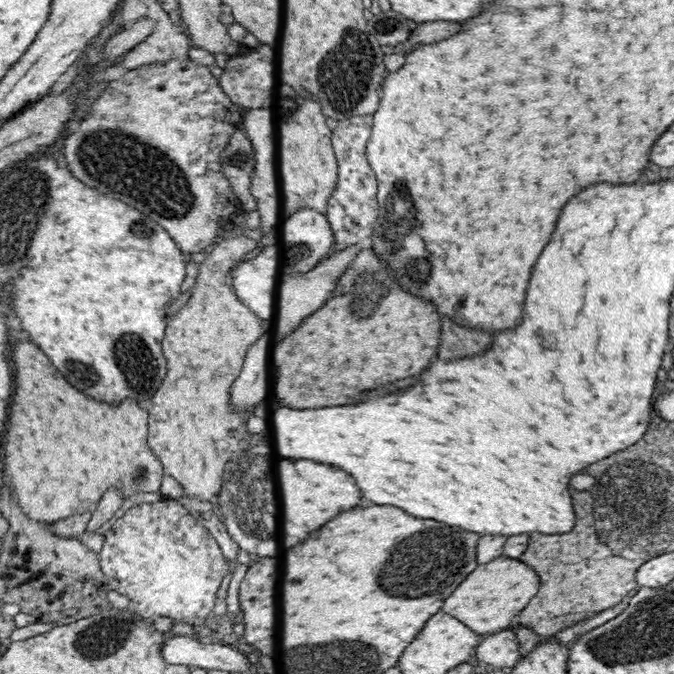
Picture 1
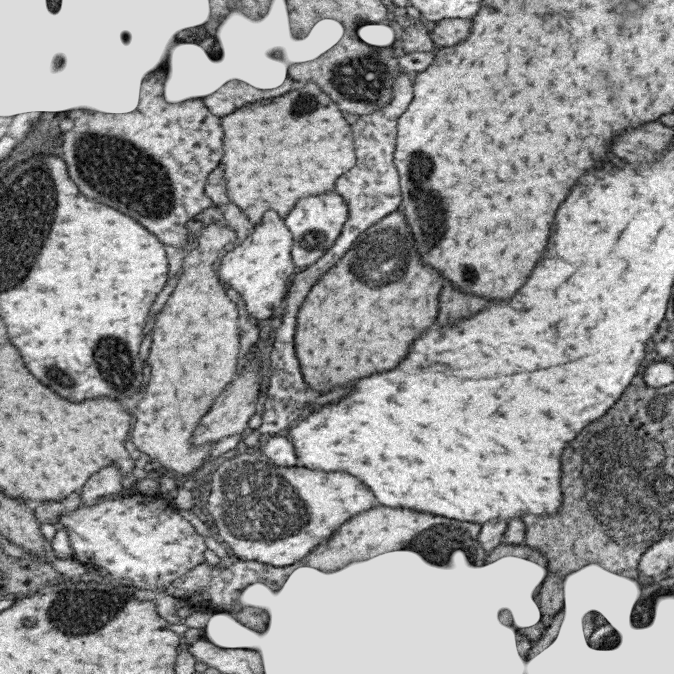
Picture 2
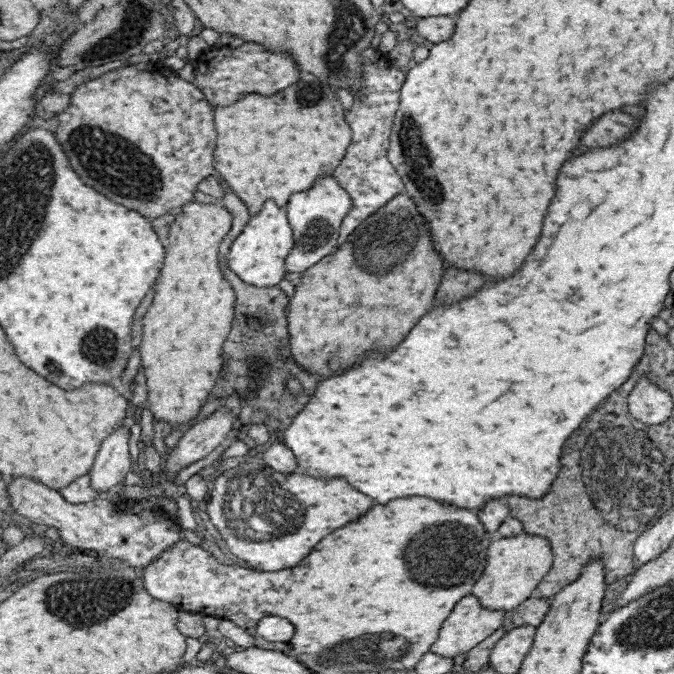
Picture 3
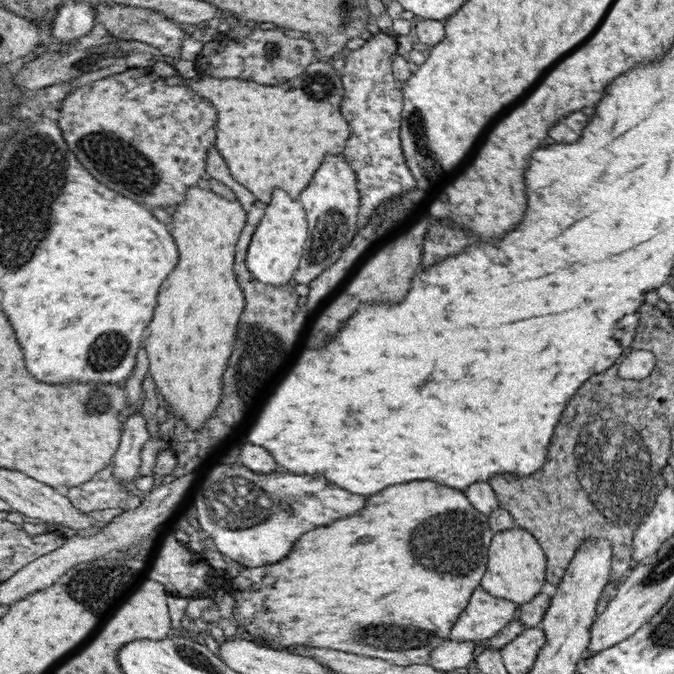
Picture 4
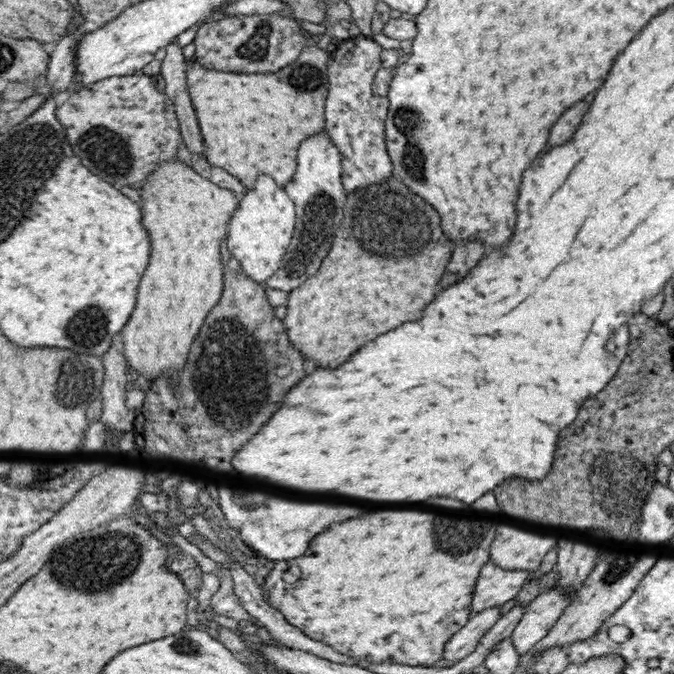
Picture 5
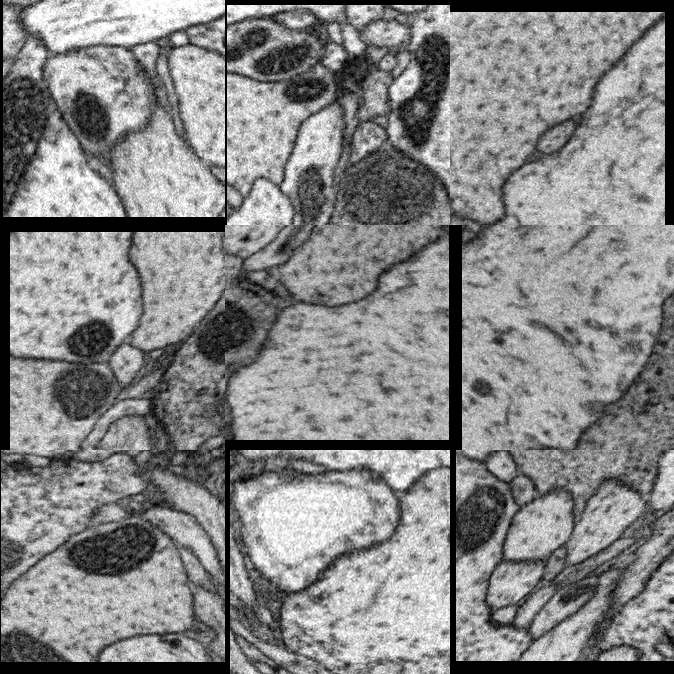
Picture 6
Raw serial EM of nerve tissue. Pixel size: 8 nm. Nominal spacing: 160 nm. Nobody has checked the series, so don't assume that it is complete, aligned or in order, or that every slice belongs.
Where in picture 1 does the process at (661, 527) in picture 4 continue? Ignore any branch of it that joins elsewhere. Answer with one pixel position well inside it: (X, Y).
(657, 571)

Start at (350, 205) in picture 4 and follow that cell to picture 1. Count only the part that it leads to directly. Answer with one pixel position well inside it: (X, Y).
(301, 242)

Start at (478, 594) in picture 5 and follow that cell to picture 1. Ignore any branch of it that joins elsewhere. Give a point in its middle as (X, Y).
(443, 642)

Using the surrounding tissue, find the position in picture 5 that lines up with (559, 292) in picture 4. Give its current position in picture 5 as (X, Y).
(559, 320)

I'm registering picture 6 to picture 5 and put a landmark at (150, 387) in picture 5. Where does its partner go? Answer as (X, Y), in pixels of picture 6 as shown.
(166, 374)

